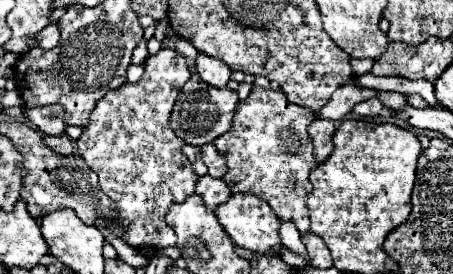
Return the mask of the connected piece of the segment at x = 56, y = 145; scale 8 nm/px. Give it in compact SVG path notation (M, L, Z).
M62 134L62 136L46 136L46 144L52 146L58 154L68 154L70 156L74 152L74 146L72 146L72 142L70 142L70 138L66 134Z

